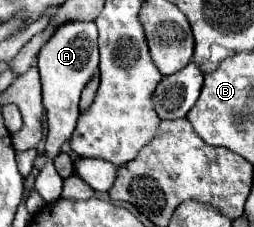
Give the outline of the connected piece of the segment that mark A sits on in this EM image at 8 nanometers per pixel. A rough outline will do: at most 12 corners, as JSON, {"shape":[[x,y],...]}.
{"shape":[[64,23],[38,53],[48,117],[34,189],[62,191],[54,166],[98,71],[94,23]]}

